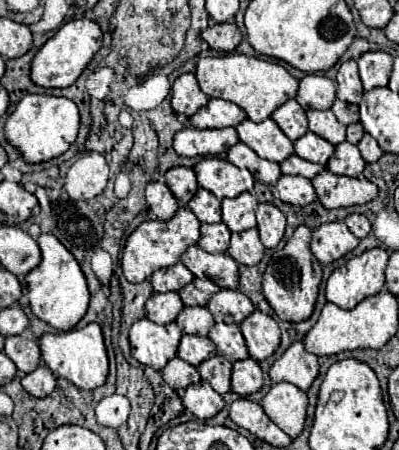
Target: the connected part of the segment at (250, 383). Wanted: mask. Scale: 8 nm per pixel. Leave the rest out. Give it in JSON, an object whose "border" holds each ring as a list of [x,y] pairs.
{"border":[[[253,358],[237,360],[233,362],[233,374],[231,374],[231,392],[239,396],[249,396],[263,386],[263,372],[259,368],[259,362]]]}

